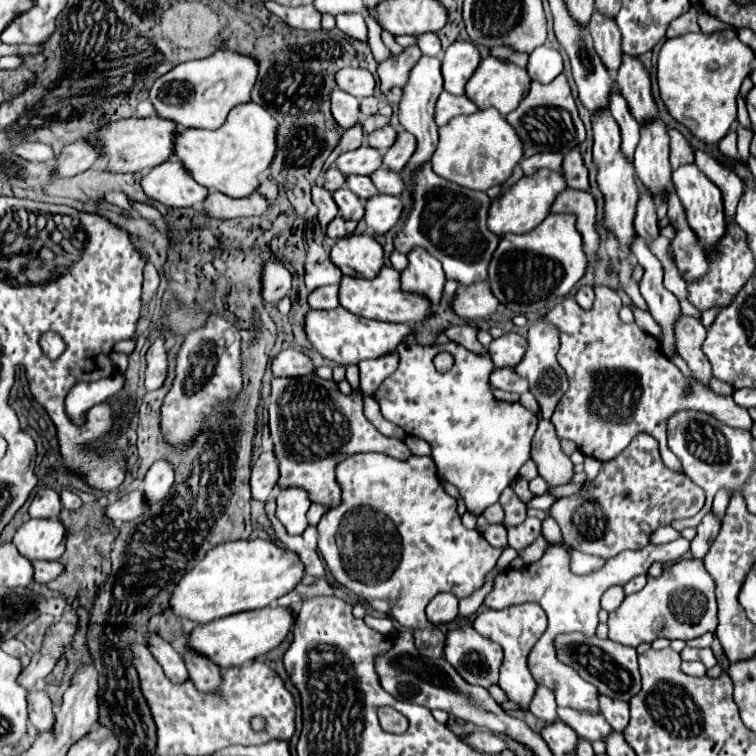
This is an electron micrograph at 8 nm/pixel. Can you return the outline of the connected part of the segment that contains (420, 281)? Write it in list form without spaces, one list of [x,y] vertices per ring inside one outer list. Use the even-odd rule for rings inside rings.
[[[414,249],[408,255],[408,267],[402,271],[402,291],[420,293],[432,305],[438,305],[444,289],[444,271],[440,261],[430,257],[424,249]]]

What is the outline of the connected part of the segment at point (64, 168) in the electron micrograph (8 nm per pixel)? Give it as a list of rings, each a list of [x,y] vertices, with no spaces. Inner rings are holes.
[[[78,139],[76,143],[70,143],[62,149],[56,173],[58,173],[58,177],[74,177],[74,175],[90,169],[90,165],[100,157],[102,157],[100,147],[96,147],[88,139]]]

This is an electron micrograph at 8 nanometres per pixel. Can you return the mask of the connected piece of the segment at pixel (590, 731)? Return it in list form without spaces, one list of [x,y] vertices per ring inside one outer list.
[[[558,707],[558,717],[568,723],[578,733],[578,737],[584,737],[586,741],[602,741],[608,733],[612,733],[612,727],[604,721],[600,713],[580,713],[576,709]]]

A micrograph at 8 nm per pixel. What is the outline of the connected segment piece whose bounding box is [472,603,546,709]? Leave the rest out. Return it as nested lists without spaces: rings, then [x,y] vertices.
[[[522,603],[514,607],[506,607],[500,611],[486,609],[478,617],[475,617],[472,627],[486,639],[499,643],[503,649],[504,659],[500,667],[500,687],[506,691],[510,701],[520,703],[524,709],[528,707],[532,693],[536,691],[536,681],[532,679],[528,671],[527,658],[530,649],[536,645],[536,641],[546,631],[546,613],[536,603]]]

